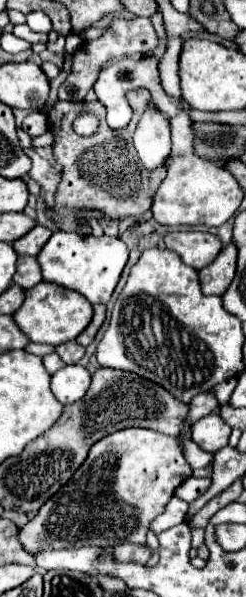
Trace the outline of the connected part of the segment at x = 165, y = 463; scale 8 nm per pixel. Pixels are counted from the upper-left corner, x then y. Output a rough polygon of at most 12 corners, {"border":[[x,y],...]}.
{"border":[[147,428],[91,446],[19,528],[29,554],[145,544],[193,474]]}

